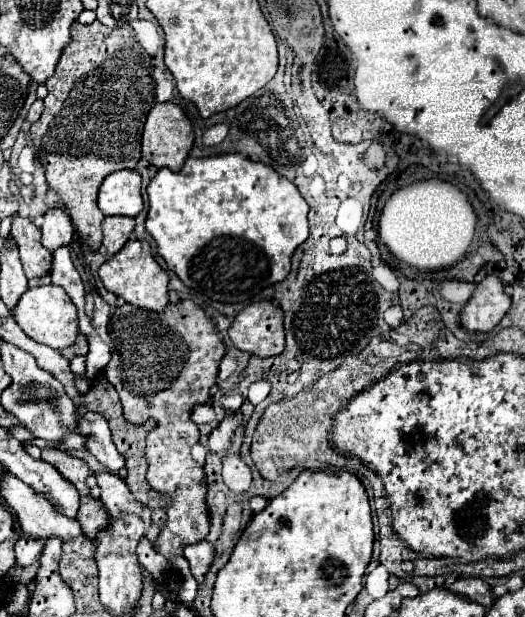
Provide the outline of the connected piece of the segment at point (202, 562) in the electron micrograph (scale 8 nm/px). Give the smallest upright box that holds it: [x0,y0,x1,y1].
[183,541,215,583]

